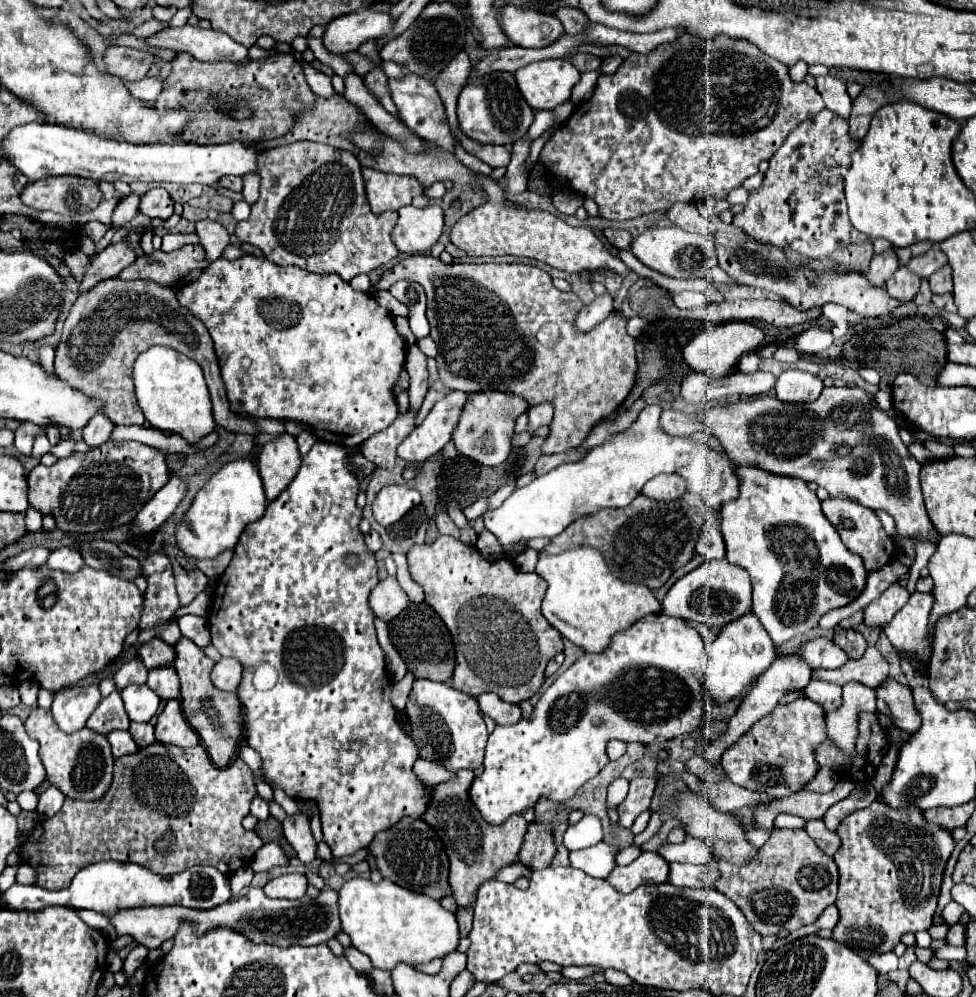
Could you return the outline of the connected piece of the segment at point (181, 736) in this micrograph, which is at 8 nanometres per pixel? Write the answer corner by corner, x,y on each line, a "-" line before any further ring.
168,699
164,711
158,715
156,739
178,747
194,747
196,743
200,743
200,737
186,721
178,699

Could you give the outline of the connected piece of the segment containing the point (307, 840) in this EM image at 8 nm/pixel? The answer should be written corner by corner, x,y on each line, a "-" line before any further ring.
304,813
288,815
282,821
282,829
284,829
286,841
294,847
300,861
306,861
308,865
310,861
316,859
316,841
310,831
310,821

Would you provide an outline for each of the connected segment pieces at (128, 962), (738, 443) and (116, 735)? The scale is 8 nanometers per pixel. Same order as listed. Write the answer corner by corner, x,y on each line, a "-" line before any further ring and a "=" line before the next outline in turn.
136,945
136,947
130,951
130,955
124,959
124,973
130,977
130,975
144,963
146,955
148,955
148,947
=
832,385
822,391
820,399
812,403
800,403
800,405
784,403
784,401
778,401
776,397
734,401
728,407
716,405
716,407
698,409
696,419
706,425
706,431
700,431
688,437
692,437
694,441
698,439
702,443
708,443
710,447
716,447
716,449
724,447
724,451
730,455
734,463
756,463
772,473
800,477
804,481
814,481
810,483
812,491
816,491
816,487
820,485
830,493
830,497
852,499
870,509
884,509
896,523
896,535
892,539
900,545
904,553
898,559
902,565
912,567
916,561
914,539
928,539
934,545
940,543
940,533
934,529
926,513
924,499
922,499
922,489
920,489
920,479
918,479
922,465
910,455
908,447
902,443
898,435
898,427
892,421
892,417
884,413
882,409
878,409
874,395
868,393
866,389
=
110,731
106,737
108,737
110,745
112,745
114,757
128,755
128,753
132,753
132,751
138,749
138,745
134,743
134,739
132,739
132,735
128,731

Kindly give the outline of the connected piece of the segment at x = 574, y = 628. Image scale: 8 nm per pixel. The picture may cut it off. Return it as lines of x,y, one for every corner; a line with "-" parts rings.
592,545
574,547
574,549
568,549
564,553
560,553
560,555
544,555
544,553
540,553
536,573
548,583
546,595
542,599
542,615
566,639
570,639
574,645
578,645
578,647
582,647
584,651
590,651
590,653
604,651
608,647
608,643
610,643
610,637
616,631
628,629
632,623
636,623
636,619
642,619
648,613
658,613
660,611
658,599
654,597
654,593
646,585
626,583
626,581
614,577
612,571
608,569
606,559
600,553
600,549
592,547

